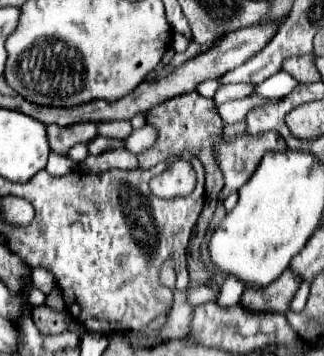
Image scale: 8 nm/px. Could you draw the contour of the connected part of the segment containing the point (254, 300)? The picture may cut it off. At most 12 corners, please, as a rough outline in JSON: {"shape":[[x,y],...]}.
{"shape":[[290,268],[270,286],[246,286],[248,310],[288,312],[302,278]]}

